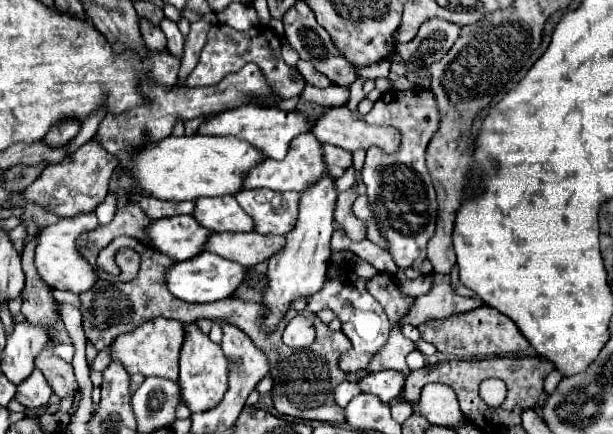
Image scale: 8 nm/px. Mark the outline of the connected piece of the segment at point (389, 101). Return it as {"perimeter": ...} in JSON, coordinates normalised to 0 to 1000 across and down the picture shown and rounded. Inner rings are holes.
{"perimeter":[[[670,203],[661,212],[635,207],[612,235],[608,253],[595,267],[595,281],[638,286],[651,295],[657,318],[657,336],[651,336],[644,355],[618,355],[618,346],[605,341],[595,364],[592,424],[599,429],[602,465],[615,493],[622,539],[635,553],[635,581],[654,622],[677,618],[687,631],[703,631],[706,613],[693,590],[693,567],[710,539],[713,461],[706,415],[693,382],[693,346],[716,295],[716,249],[710,221],[706,212],[687,203]]]}

